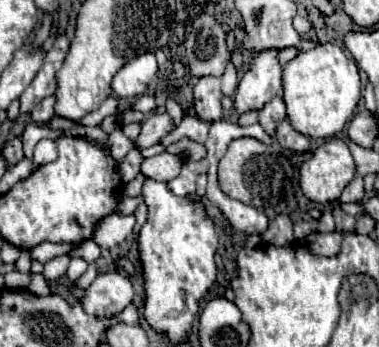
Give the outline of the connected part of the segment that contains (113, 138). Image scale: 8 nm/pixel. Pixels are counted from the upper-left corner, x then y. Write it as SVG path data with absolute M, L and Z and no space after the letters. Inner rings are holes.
M116 127L116 131L110 133L108 137L108 153L112 155L112 159L116 159L116 163L120 163L122 159L127 155L127 153L133 148L133 142L130 141L121 129Z

